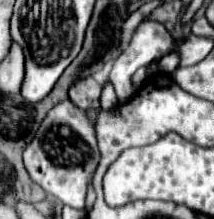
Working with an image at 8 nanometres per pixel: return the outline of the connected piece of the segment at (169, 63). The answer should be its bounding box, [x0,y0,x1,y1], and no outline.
[158,54,180,74]

